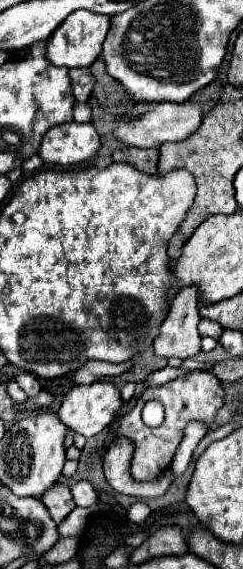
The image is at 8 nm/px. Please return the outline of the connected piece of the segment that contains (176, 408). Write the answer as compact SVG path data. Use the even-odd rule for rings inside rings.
M191 371L191 373L185 373L185 375L177 377L175 381L165 383L165 385L147 387L143 391L143 395L135 401L135 405L127 413L123 413L119 419L115 419L111 423L111 427L115 431L115 437L127 437L135 445L135 453L133 453L133 459L131 459L131 475L133 475L133 479L135 481L151 481L159 473L163 473L171 465L171 459L173 459L175 449L177 449L177 445L181 441L185 425L189 421L195 421L195 419L209 425L221 405L223 405L221 381L209 371ZM151 399L157 399L165 407L165 421L163 421L161 427L155 427L155 429L147 427L141 421L141 409Z

